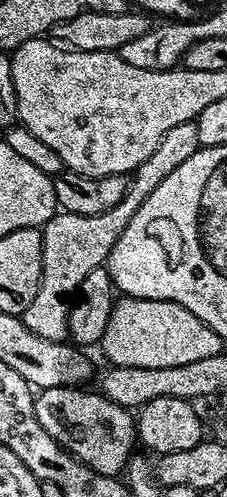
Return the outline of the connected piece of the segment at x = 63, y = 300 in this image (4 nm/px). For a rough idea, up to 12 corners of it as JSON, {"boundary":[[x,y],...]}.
{"boundary":[[197,121],[176,124],[100,216],[55,212],[42,271],[21,320],[67,341],[70,307],[140,204],[200,148]]}

